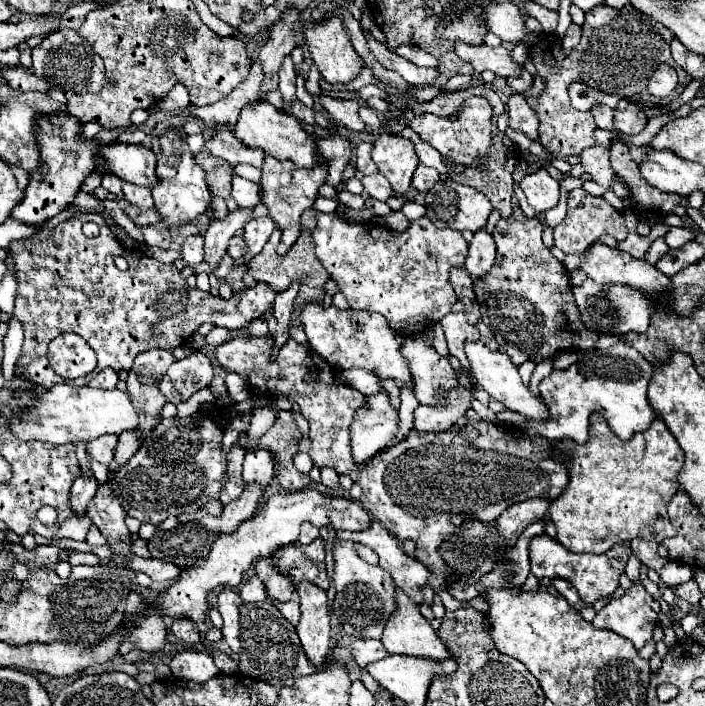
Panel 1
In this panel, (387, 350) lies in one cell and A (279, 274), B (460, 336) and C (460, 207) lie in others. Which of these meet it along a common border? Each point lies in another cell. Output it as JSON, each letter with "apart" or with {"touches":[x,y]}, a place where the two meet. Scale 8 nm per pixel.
{"A":{"touches":[309,302]},"B":"apart","C":"apart"}

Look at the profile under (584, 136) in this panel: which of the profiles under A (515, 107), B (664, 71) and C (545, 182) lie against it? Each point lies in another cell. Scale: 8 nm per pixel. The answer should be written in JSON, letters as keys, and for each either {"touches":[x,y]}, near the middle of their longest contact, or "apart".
{"A":{"touches":[535,115]},"B":{"touches":[653,74]},"C":"apart"}

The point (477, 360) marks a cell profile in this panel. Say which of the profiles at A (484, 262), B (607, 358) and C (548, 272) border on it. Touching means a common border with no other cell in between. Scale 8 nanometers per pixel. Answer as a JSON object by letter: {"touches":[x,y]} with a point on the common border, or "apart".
{"A":"apart","B":{"touches":[547,409]},"C":{"touches":[508,356]}}

